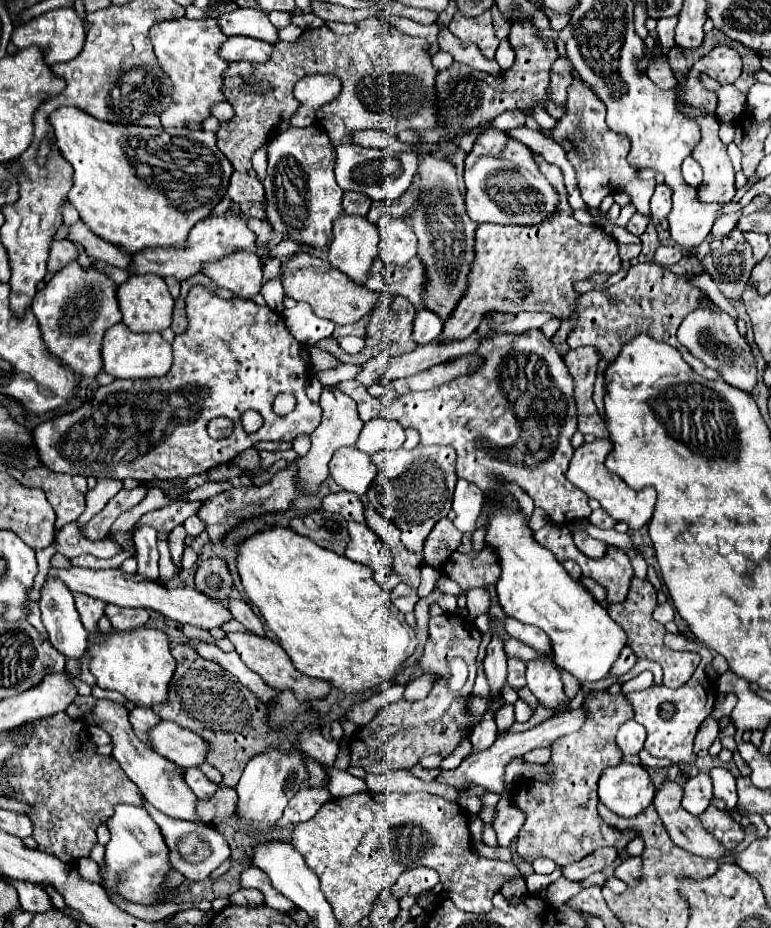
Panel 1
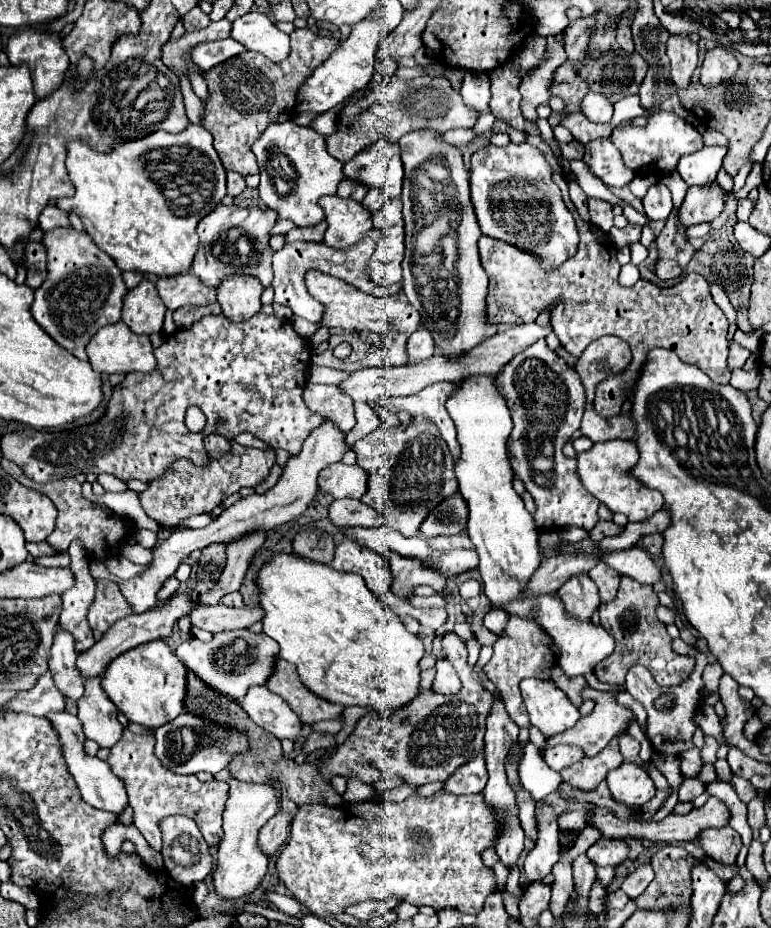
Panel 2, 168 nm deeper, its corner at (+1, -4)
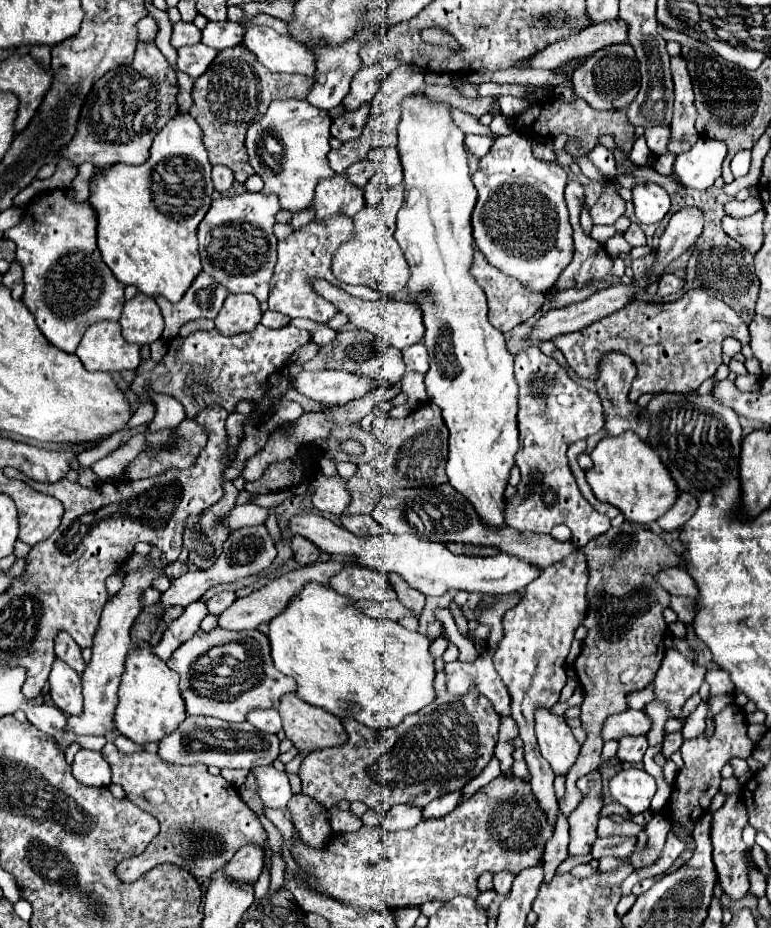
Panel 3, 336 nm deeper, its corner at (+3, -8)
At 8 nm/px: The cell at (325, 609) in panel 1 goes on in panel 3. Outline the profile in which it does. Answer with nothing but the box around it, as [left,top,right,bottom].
[269,583,435,729]

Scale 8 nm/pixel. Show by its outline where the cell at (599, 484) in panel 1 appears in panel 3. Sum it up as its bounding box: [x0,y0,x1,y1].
[587,433,679,523]

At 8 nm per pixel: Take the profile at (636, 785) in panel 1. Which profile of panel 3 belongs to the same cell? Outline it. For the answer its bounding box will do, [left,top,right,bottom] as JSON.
[609,767,657,815]

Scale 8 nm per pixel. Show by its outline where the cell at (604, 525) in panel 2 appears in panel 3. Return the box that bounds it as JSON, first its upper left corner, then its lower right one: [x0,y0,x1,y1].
[559,523,683,817]

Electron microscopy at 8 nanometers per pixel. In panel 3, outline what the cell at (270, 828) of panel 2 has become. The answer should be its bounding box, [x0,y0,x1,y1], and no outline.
[223,845,265,885]

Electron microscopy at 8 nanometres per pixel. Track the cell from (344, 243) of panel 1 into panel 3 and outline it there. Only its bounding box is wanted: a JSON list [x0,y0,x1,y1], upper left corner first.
[313,173,365,219]

